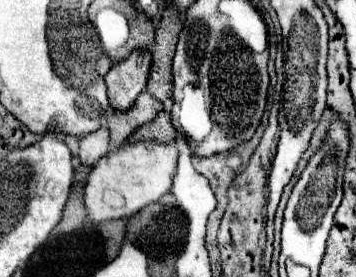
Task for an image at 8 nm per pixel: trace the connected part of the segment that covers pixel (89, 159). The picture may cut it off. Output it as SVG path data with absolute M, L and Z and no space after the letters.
M105 126L83 136L79 142L79 160L85 166L93 166L107 152L109 152L109 130Z

